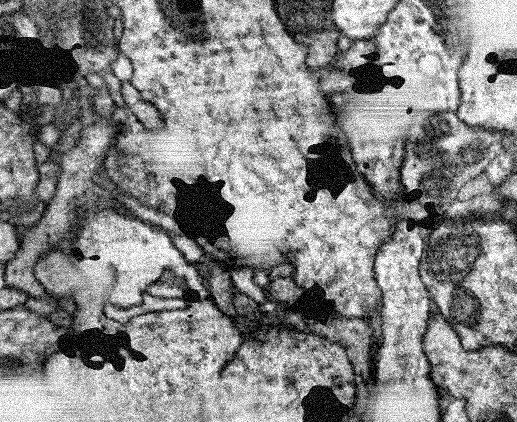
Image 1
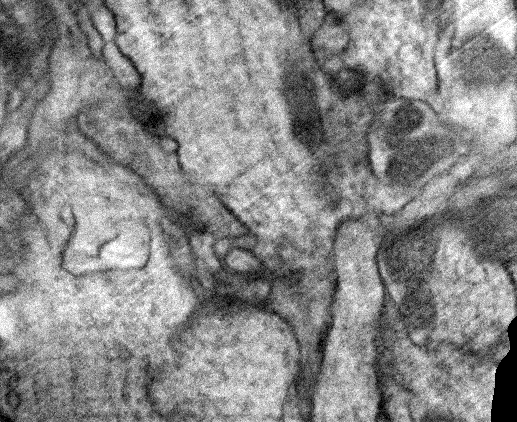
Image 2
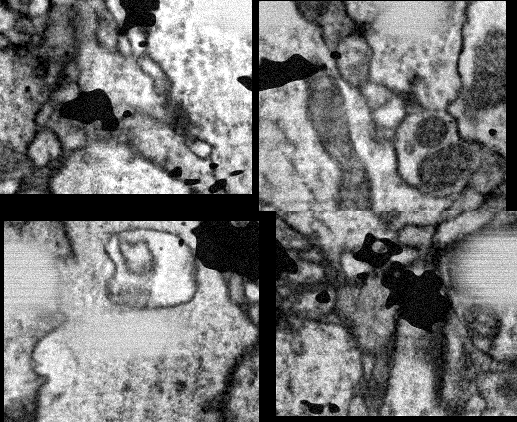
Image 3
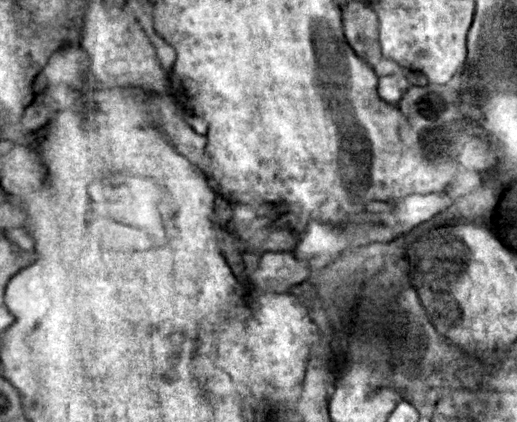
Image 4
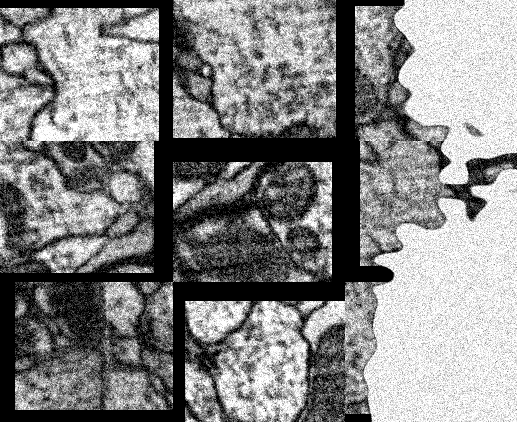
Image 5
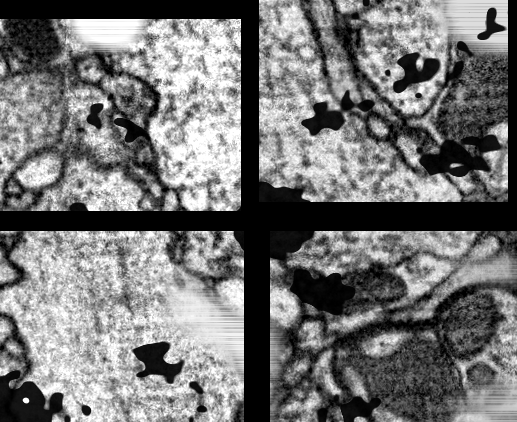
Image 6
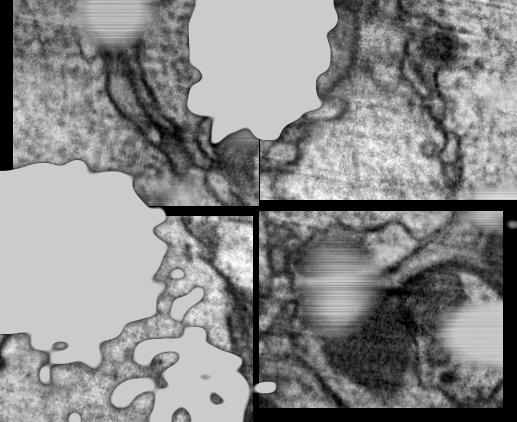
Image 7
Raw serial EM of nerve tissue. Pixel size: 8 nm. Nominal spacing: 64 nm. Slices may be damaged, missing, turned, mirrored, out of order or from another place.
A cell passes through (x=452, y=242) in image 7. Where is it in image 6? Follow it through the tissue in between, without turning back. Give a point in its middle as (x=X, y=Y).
(x=484, y=249)

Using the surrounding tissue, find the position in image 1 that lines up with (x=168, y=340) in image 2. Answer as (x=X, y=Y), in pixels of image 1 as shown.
(x=221, y=377)

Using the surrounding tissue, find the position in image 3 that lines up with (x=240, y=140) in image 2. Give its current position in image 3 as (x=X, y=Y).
(x=269, y=158)

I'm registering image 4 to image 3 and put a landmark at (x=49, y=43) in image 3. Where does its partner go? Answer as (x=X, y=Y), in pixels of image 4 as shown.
(x=54, y=7)

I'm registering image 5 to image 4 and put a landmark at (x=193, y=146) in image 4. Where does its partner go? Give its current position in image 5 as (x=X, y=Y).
(x=201, y=86)

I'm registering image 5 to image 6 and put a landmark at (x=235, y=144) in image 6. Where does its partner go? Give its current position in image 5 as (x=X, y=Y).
(x=256, y=1)

